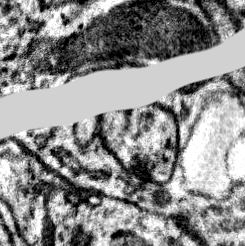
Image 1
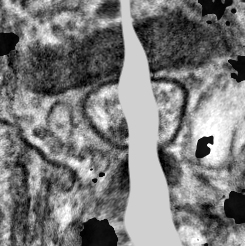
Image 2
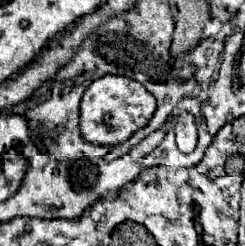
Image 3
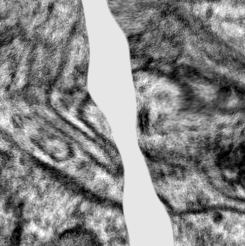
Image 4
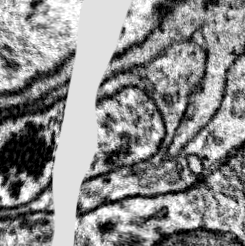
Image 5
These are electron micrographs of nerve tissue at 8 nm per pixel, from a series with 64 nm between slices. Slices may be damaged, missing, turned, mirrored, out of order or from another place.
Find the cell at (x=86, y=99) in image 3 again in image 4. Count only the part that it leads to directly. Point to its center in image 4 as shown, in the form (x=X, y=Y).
(x=141, y=107)

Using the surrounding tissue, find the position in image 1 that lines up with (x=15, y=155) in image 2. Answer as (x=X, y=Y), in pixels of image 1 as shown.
(x=35, y=181)

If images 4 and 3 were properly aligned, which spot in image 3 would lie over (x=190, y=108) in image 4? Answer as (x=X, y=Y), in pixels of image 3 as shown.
(x=76, y=109)

